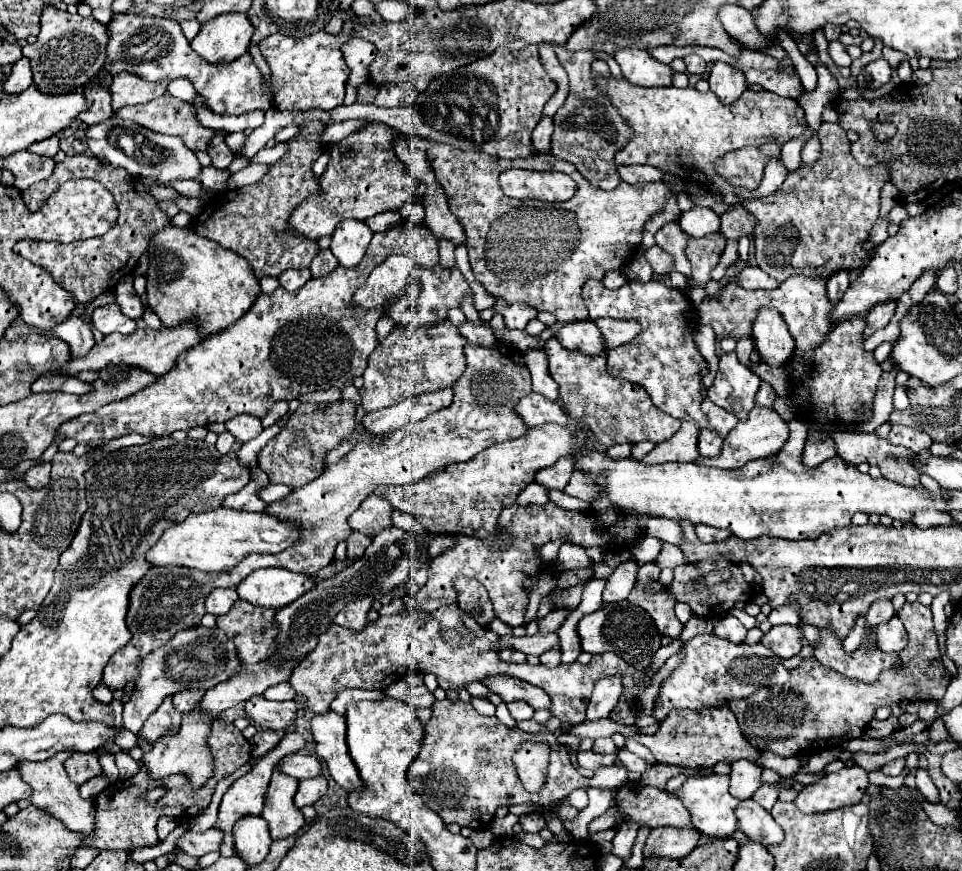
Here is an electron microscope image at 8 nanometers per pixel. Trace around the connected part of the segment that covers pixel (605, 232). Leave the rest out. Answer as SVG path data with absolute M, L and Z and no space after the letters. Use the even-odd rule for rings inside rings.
M435 143L427 153L431 167L437 175L437 181L443 185L443 189L449 195L449 209L455 215L455 219L461 223L467 235L467 249L473 273L477 281L499 299L505 299L509 303L527 303L535 307L537 311L549 311L557 317L557 321L585 321L587 319L587 307L581 297L581 287L587 279L603 279L607 271L621 269L629 265L633 259L633 253L641 245L643 237L643 225L651 219L651 215L657 213L657 209L663 207L663 203L669 199L669 189L663 181L659 183L645 183L641 185L627 185L621 183L613 191L603 191L593 185L589 185L587 179L575 169L575 165L553 157L553 153L535 153L527 159L513 159L505 161L501 157L485 157L485 153L465 153L461 149L453 149L449 145ZM505 169L551 169L551 171L563 171L569 173L577 185L579 191L573 199L565 203L543 203L543 201L519 201L505 197L499 187L499 175Z

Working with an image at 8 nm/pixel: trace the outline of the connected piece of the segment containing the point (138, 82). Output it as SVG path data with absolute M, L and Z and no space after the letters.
M119 73L113 75L109 91L111 91L111 109L113 113L121 107L127 105L139 105L139 103L147 103L153 101L157 97L161 97L167 91L165 81L157 81L157 83L149 83L141 77L135 77L131 73Z

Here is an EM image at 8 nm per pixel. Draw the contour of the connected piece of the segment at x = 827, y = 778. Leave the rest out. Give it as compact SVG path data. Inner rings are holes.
M859 765L845 767L837 773L823 775L813 785L805 785L795 799L795 805L803 813L825 813L831 809L857 805L863 801L867 785L869 779L865 769Z

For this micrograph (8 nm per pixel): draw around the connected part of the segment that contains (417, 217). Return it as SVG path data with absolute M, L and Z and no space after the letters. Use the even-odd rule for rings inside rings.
M409 203L399 213L402 220L411 225L422 224L425 218L425 210L421 203Z

